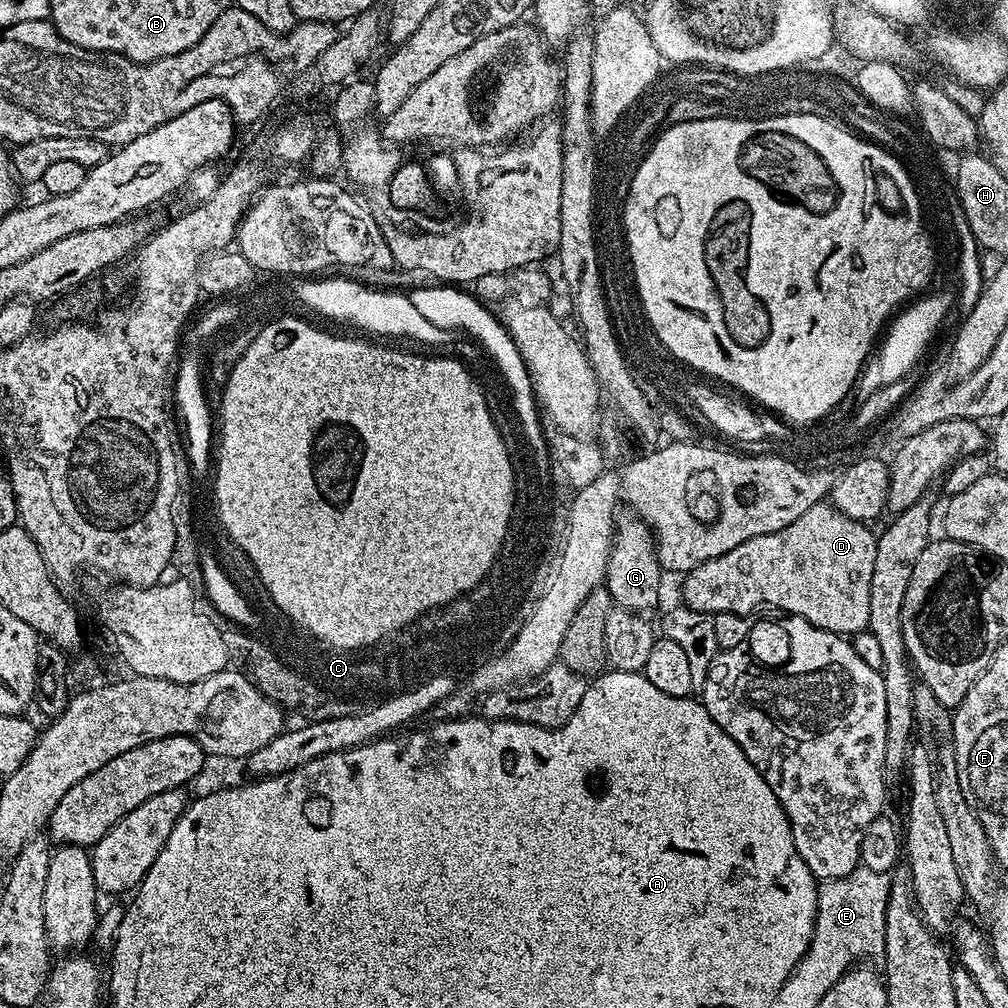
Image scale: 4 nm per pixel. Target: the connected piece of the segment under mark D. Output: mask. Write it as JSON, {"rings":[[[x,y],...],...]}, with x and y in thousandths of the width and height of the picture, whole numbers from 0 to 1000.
{"rings":[[[824,499],[804,502],[804,506],[784,518],[784,522],[768,530],[744,534],[736,538],[736,542],[728,542],[728,546],[683,566],[678,572],[678,598],[695,609],[727,607],[742,611],[749,603],[771,603],[771,608],[795,611],[815,625],[844,633],[858,626],[863,617],[863,573],[867,573],[870,529],[861,524],[864,523],[860,519],[835,510]]]}

